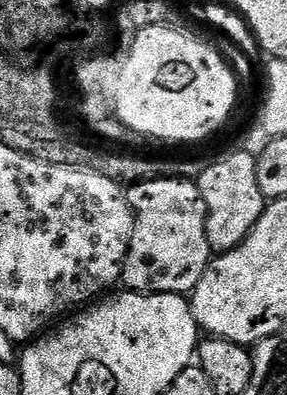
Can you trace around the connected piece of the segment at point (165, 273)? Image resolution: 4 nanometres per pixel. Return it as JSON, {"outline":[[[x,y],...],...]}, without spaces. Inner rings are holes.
{"outline":[[[142,181],[127,190],[132,214],[136,217],[134,235],[130,239],[128,254],[124,260],[122,285],[133,293],[191,294],[198,279],[206,271],[214,254],[206,239],[206,215],[208,208],[200,194],[199,184],[190,181]]]}

